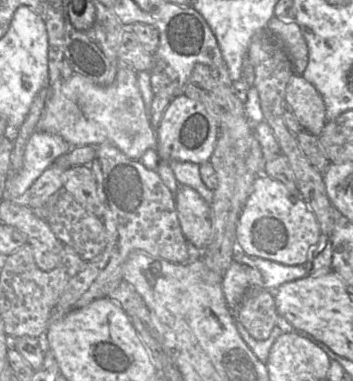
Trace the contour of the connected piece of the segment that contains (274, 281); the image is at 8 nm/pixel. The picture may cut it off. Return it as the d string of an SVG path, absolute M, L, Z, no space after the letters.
M251 256L251 259L261 273L264 287L273 293L273 296L274 291L282 284L309 275L303 265L285 265L258 256Z

